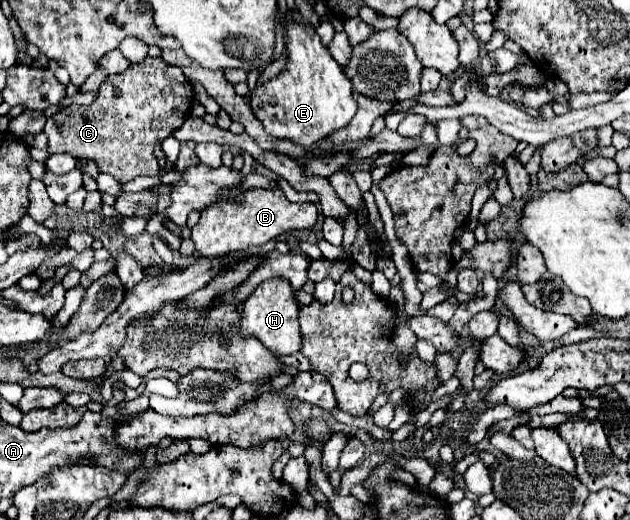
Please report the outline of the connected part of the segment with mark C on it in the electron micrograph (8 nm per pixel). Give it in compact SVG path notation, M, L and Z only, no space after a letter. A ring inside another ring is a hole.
M146 57L142 63L130 65L120 75L108 75L108 79L100 85L92 105L70 105L66 109L60 109L46 121L44 133L48 135L50 153L70 153L72 157L92 159L102 173L110 173L120 183L132 181L140 175L154 177L160 171L154 147L162 143L168 135L172 135L172 129L180 129L180 125L186 121L186 115L190 113L192 101L192 83L184 77L180 67L168 65L162 57Z

